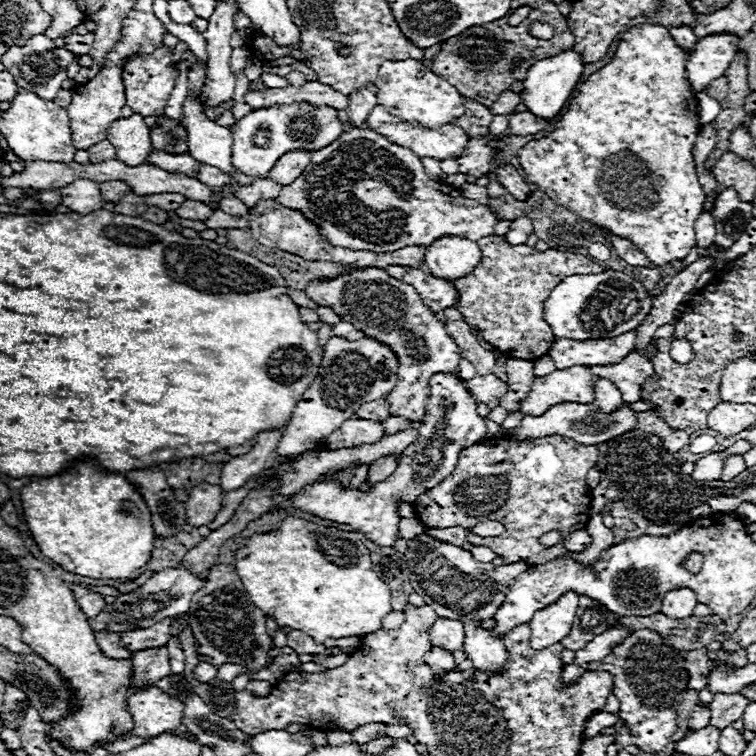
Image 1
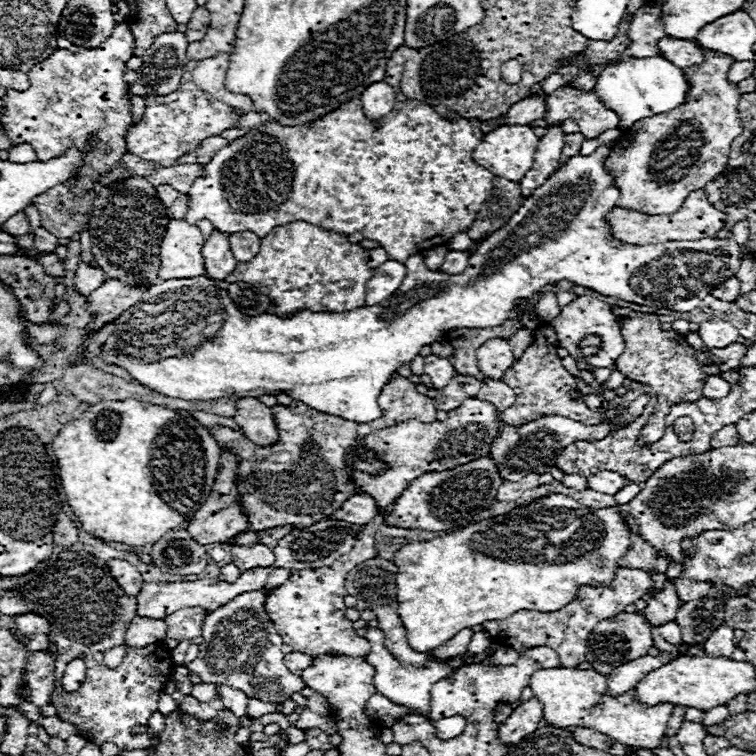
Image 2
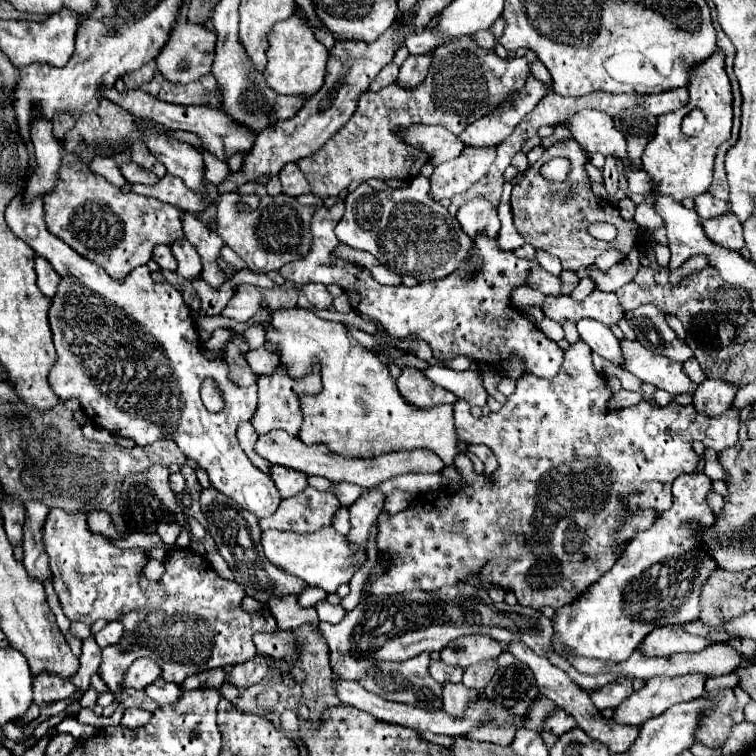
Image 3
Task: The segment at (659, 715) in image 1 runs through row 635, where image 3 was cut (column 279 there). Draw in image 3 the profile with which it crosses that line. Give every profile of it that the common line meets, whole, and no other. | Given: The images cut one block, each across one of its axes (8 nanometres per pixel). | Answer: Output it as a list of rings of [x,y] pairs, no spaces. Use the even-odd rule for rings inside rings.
[[[276,630],[272,634],[254,634],[254,644],[258,654],[270,656],[270,658],[292,660],[294,658],[292,654],[298,652],[290,630]]]

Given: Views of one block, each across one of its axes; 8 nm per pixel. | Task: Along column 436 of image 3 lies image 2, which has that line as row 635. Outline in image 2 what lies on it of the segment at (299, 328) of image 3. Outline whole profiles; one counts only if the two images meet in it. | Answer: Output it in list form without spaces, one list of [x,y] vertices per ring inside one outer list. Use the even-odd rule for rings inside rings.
[[[556,492],[556,494],[550,494],[546,498],[534,500],[530,504],[518,506],[518,508],[514,508],[508,514],[468,524],[466,528],[454,530],[450,534],[444,534],[444,536],[428,540],[428,542],[412,542],[412,544],[406,544],[402,550],[398,550],[396,556],[392,558],[392,562],[398,566],[398,576],[396,576],[396,590],[398,590],[398,604],[400,604],[398,606],[398,614],[402,618],[404,628],[406,628],[406,636],[408,636],[410,646],[414,650],[418,650],[418,652],[428,652],[428,650],[434,650],[436,646],[444,644],[446,640],[454,638],[454,634],[458,634],[464,628],[472,628],[476,624],[484,624],[486,620],[504,620],[504,618],[508,618],[510,614],[518,612],[518,610],[554,612],[554,610],[560,610],[562,606],[570,604],[578,596],[578,590],[584,584],[588,584],[588,586],[606,586],[606,584],[610,584],[614,574],[616,574],[616,570],[620,568],[620,558],[630,550],[630,534],[632,534],[632,530],[626,524],[626,518],[616,508],[608,506],[608,508],[590,510],[590,508],[572,508],[572,506],[578,506],[578,502],[574,498]],[[544,514],[550,514],[550,524],[546,524],[546,520],[544,520],[546,516]]]

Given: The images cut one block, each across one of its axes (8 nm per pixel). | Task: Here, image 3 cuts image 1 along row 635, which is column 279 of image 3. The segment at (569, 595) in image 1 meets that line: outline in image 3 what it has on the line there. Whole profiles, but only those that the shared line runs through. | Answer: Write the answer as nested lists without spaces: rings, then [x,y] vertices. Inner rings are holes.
[[[322,528],[312,534],[296,534],[296,532],[280,532],[280,530],[266,530],[262,532],[260,540],[266,558],[286,570],[288,574],[294,574],[308,582],[310,586],[322,588],[326,594],[334,594],[340,584],[350,582],[352,574],[364,564],[366,554],[360,548],[354,548],[346,542],[346,536],[336,532],[334,528]]]

